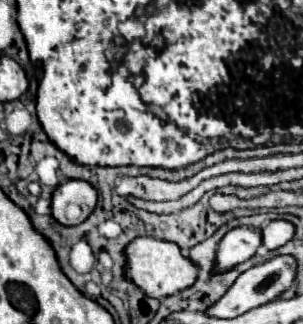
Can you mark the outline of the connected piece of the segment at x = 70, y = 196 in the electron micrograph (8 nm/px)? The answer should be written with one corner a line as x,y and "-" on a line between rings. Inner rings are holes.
66,180
52,194
52,216
66,226
84,222
96,208
98,192
86,180

